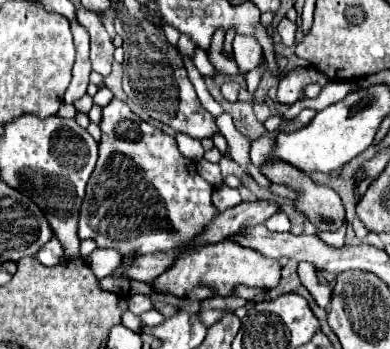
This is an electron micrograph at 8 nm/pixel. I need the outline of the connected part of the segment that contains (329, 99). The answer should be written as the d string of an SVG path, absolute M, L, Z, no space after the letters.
M331 82L329 86L325 86L325 88L321 90L321 94L319 94L317 98L313 98L313 100L309 100L309 98L297 100L289 110L283 112L283 116L291 120L291 118L297 116L303 108L323 110L323 108L327 108L327 106L331 106L331 104L343 100L343 98L345 98L349 92L353 92L353 90L357 90L357 84L355 84L355 82Z

